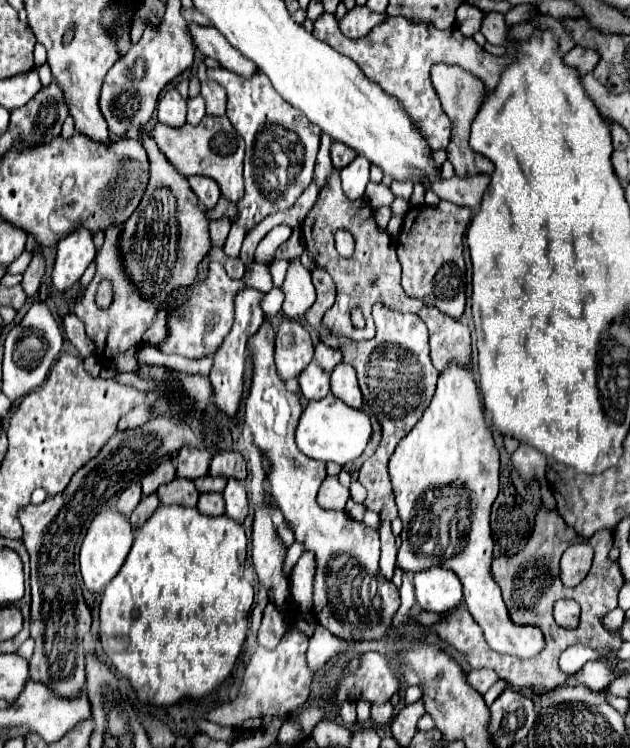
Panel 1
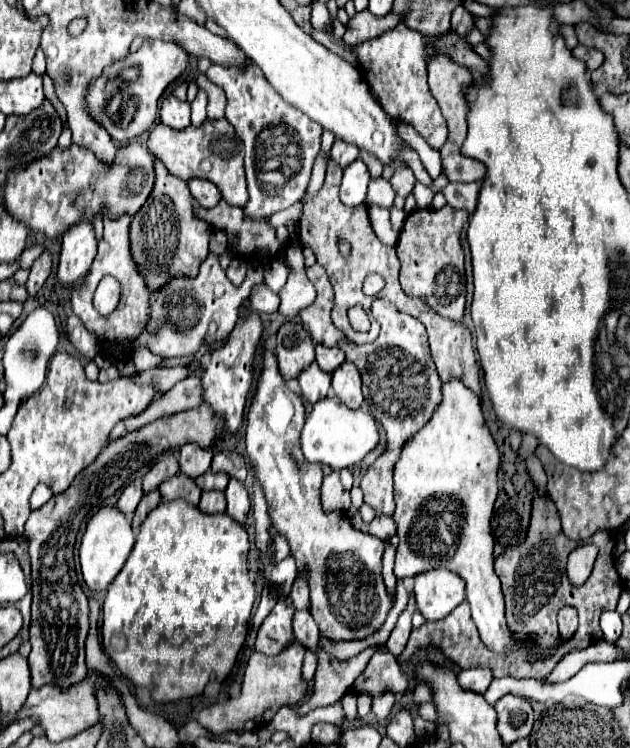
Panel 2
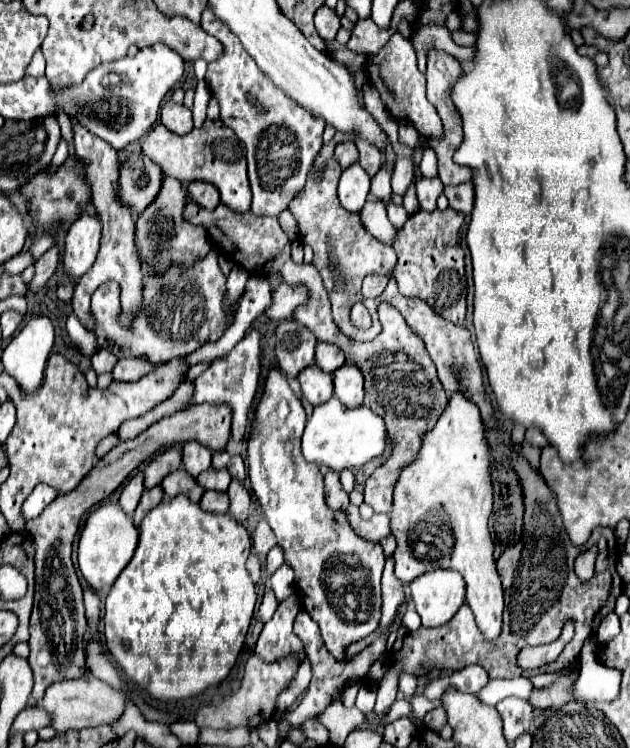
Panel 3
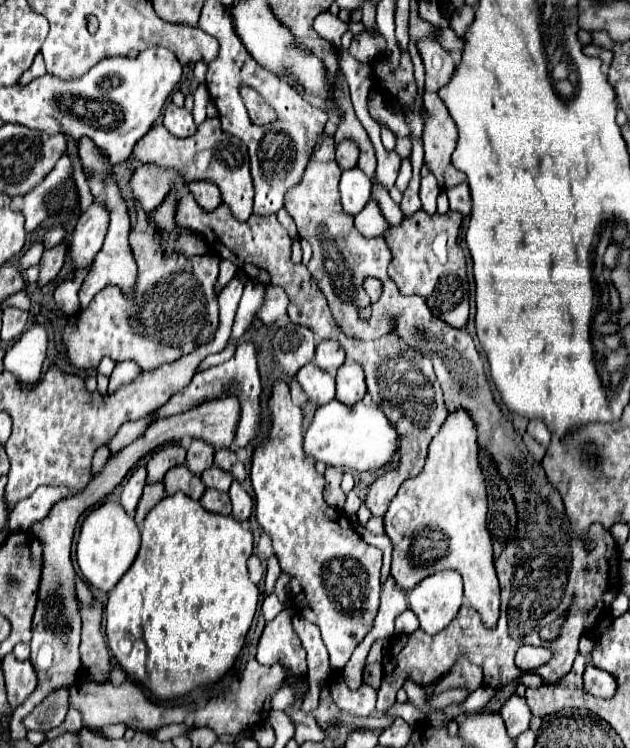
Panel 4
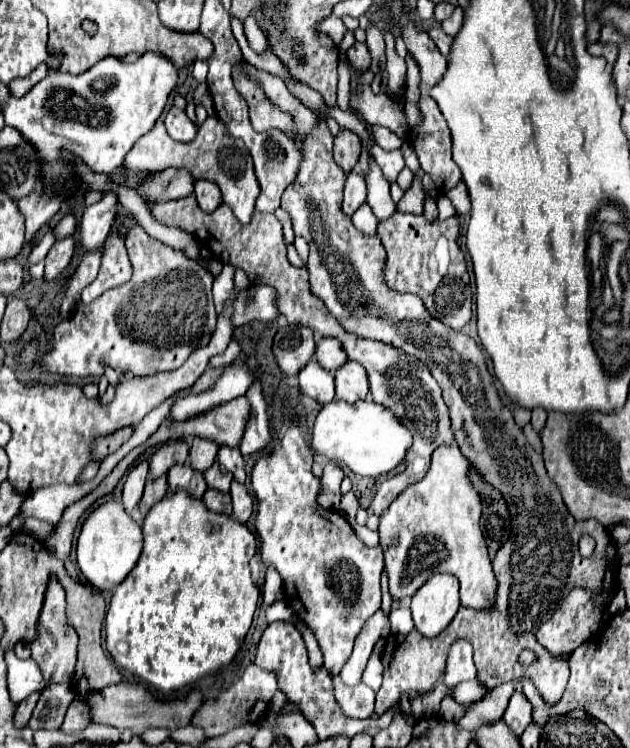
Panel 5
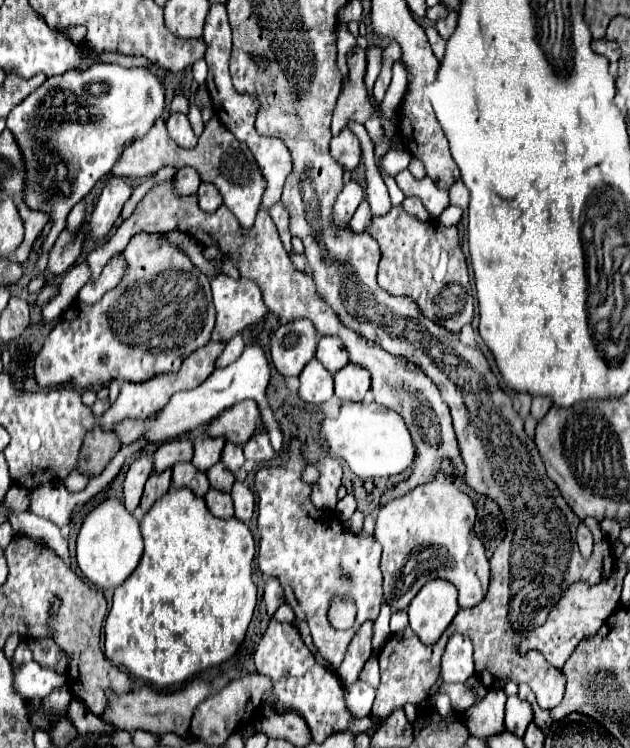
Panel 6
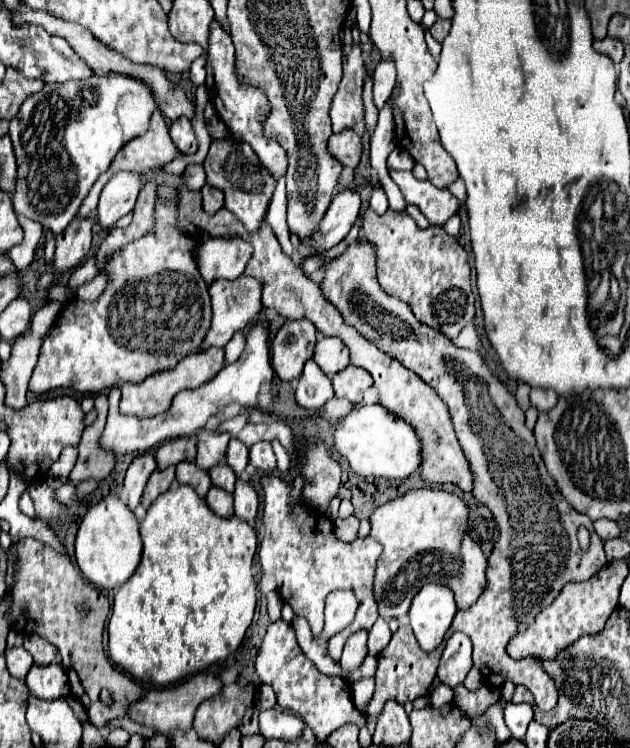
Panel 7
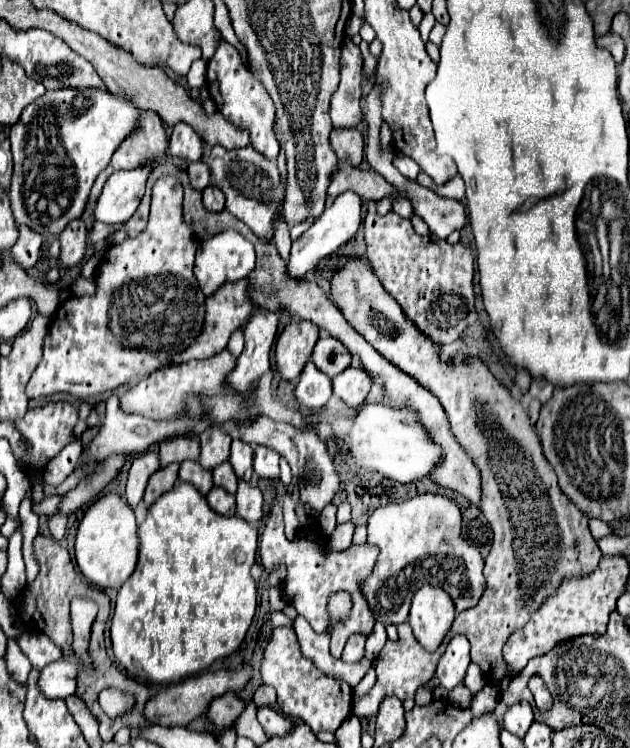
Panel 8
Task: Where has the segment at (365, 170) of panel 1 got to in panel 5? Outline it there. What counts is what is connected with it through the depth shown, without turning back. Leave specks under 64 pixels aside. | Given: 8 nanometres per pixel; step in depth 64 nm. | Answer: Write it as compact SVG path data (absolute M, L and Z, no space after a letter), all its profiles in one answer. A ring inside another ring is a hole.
M348 172L346 174L346 184L344 184L344 202L342 202L342 210L344 214L352 216L364 202L366 202L366 178L358 172Z

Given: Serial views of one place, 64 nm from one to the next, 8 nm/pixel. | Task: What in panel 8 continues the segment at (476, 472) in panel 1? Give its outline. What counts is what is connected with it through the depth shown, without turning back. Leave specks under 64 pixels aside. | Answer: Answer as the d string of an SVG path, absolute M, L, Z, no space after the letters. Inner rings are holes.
M426 492L426 494L416 494L404 502L392 502L376 508L368 518L368 542L380 548L380 556L372 576L368 578L368 582L364 582L364 596L368 598L368 604L372 606L376 620L384 624L400 624L408 618L410 600L422 584L444 588L452 596L456 612L476 606L480 594L484 592L486 586L482 574L484 558L478 548L466 544L466 540L462 538L462 508L448 496Z

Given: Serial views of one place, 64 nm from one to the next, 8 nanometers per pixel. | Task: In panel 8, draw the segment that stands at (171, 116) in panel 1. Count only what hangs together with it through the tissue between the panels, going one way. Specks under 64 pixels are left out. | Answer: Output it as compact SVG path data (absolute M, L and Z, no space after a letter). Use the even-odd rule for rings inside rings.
M178 122L174 126L172 136L170 136L170 154L178 156L178 158L186 158L190 162L200 160L200 156L202 156L200 136L186 122Z

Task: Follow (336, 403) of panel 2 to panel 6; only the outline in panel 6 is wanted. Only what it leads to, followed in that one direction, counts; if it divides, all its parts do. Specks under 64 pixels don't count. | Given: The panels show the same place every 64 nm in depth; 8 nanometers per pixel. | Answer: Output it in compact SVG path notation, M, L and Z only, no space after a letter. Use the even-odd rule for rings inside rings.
M344 402L336 418L326 416L320 422L320 436L328 452L344 460L360 478L388 478L400 474L410 468L414 458L414 444L400 414L376 402Z

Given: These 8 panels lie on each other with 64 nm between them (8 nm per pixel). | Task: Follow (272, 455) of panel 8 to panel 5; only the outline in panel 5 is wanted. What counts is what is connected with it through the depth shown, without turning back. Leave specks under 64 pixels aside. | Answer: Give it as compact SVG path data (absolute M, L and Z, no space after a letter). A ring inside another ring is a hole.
M254 380L246 392L246 400L250 402L250 418L246 422L246 430L240 442L242 456L254 454L262 450L270 442L270 430L268 430L268 414L266 414L266 402L262 396L262 386L258 380Z

